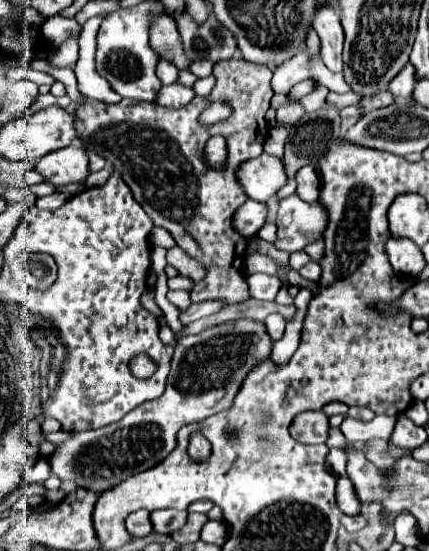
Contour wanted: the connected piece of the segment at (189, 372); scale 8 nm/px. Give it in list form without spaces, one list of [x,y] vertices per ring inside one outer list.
[[[242,319],[206,329],[198,335],[186,335],[174,345],[172,369],[166,391],[148,403],[132,409],[124,419],[90,431],[70,431],[70,437],[56,445],[48,457],[52,473],[62,481],[74,481],[76,487],[104,493],[130,475],[154,467],[176,447],[180,427],[206,419],[216,411],[228,409],[244,381],[244,375],[272,351],[272,339],[264,323]]]

